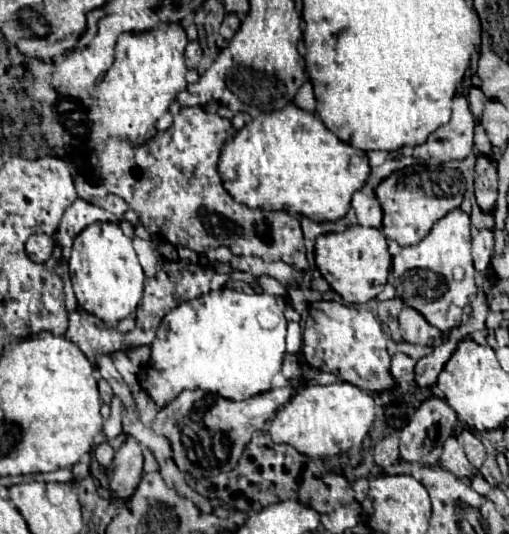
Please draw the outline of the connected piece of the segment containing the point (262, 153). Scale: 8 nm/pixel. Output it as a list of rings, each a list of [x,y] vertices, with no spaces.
[[[284,107],[280,111],[254,117],[250,125],[240,129],[236,137],[228,141],[220,157],[220,177],[224,179],[228,193],[232,193],[232,197],[242,205],[272,209],[278,213],[298,213],[308,219],[322,217],[326,221],[336,221],[346,215],[352,195],[364,187],[370,172],[368,153],[342,143],[318,117],[300,107]]]

